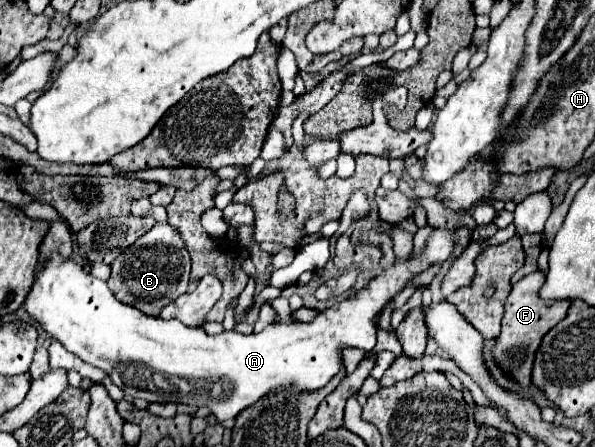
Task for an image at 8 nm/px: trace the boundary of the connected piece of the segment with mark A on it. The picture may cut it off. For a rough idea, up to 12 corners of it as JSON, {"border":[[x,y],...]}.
{"border":[[437,229],[315,321],[207,335],[51,255],[25,309],[125,395],[235,419],[315,391],[451,255]]}

